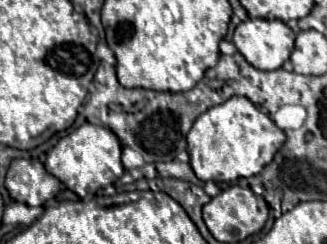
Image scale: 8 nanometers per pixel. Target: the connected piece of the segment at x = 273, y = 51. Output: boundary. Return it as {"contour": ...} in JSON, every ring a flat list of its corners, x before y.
{"contour":[[249,18,235,28,233,44,257,70,277,70,289,60,295,34,281,20]]}

